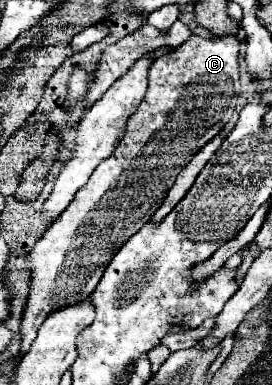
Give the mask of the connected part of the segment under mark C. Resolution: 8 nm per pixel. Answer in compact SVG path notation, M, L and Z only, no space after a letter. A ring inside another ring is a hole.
M221 34L213 38L191 36L173 52L153 60L149 68L147 94L137 106L137 110L129 116L127 132L117 144L113 156L109 156L109 160L103 160L95 168L89 182L75 194L73 202L47 228L47 232L37 240L37 244L27 256L29 296L25 300L21 316L21 352L17 354L19 358L25 356L25 352L35 340L37 328L51 312L79 304L81 300L87 300L91 296L93 288L103 276L103 270L109 266L109 260L113 260L117 248L121 248L121 244L125 244L125 240L129 240L133 232L139 232L139 228L151 220L155 210L165 200L181 168L187 166L191 156L195 156L195 152L199 152L209 140L213 140L229 122L237 104L237 96L241 92L237 52L239 38L235 34Z

